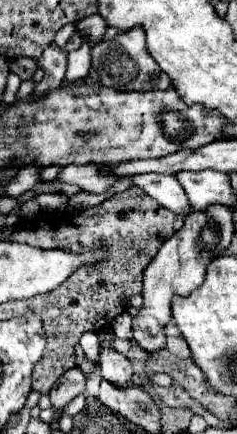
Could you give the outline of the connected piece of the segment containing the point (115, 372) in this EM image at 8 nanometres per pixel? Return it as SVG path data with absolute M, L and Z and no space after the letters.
M98 330L96 334L98 334L98 342L100 342L98 366L102 372L102 378L116 386L124 386L132 376L132 366L130 366L128 358L114 350L110 330Z

